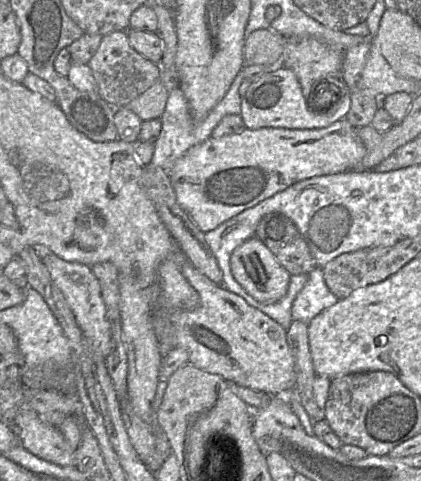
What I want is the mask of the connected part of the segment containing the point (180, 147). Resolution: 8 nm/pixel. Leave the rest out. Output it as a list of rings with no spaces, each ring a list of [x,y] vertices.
[[[241,70],[236,75],[222,100],[201,121],[193,119],[189,104],[181,89],[177,88],[169,92],[164,112],[160,117],[161,131],[158,138],[154,142],[154,153],[150,164],[169,171],[175,161],[187,150],[189,150],[192,146],[200,144],[210,138],[214,128],[224,116],[228,114],[240,114],[241,97],[239,96],[238,90],[243,81],[244,77]]]

